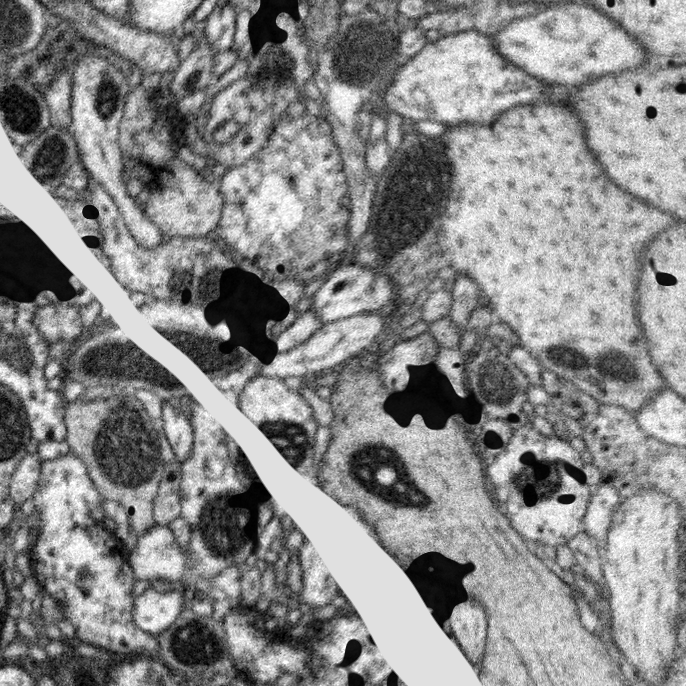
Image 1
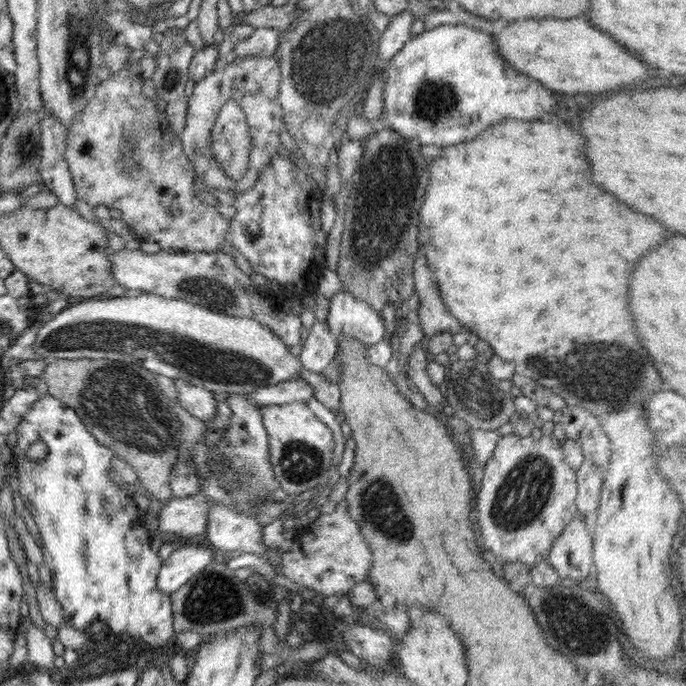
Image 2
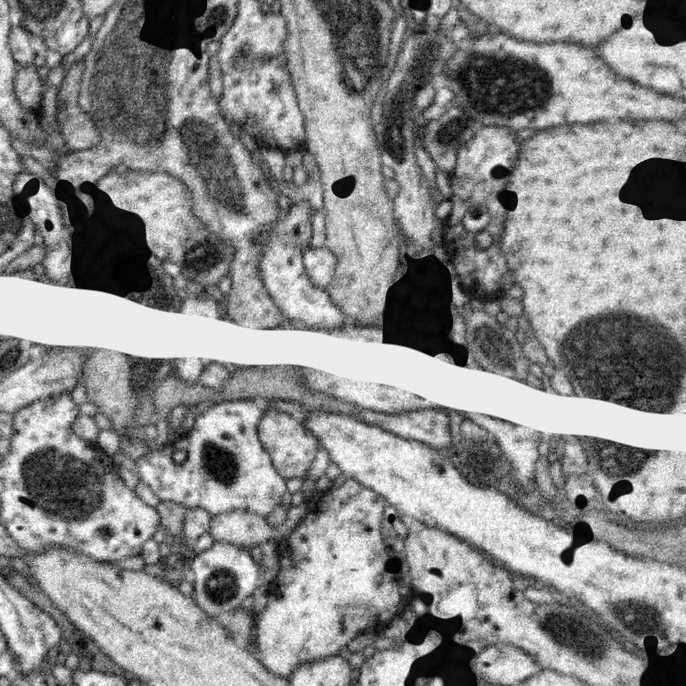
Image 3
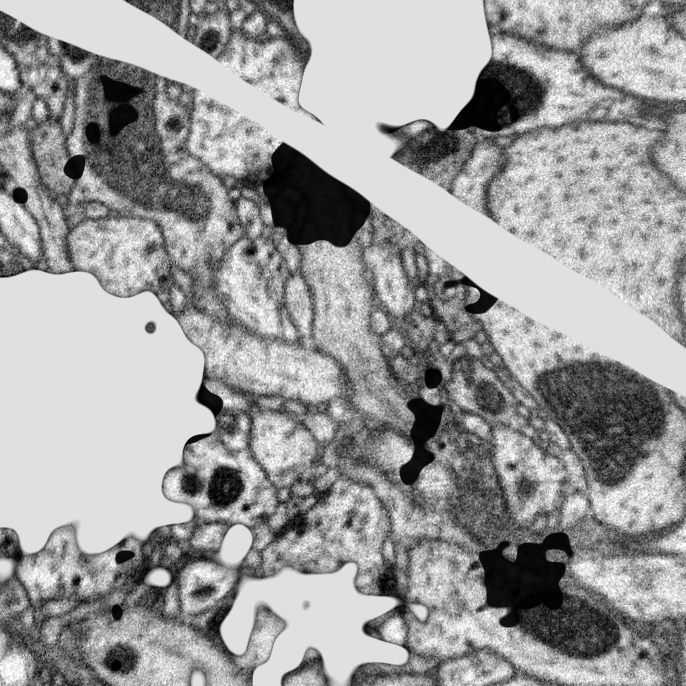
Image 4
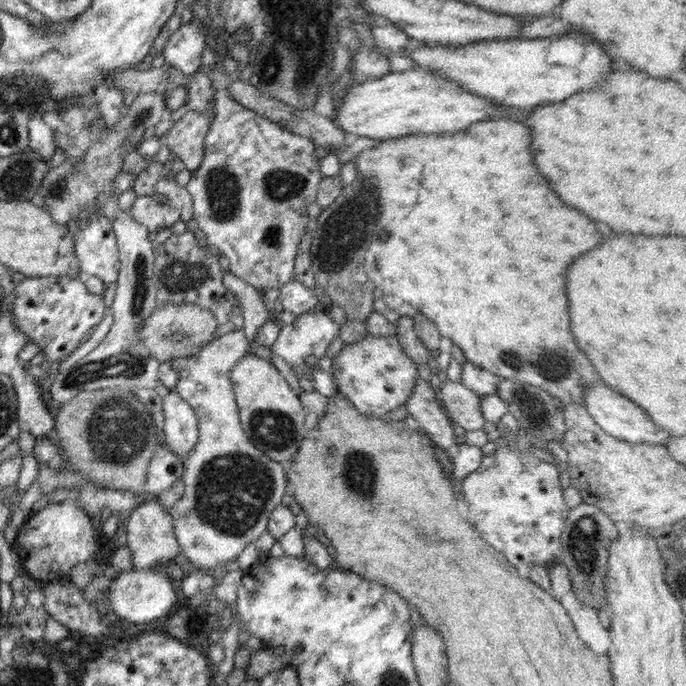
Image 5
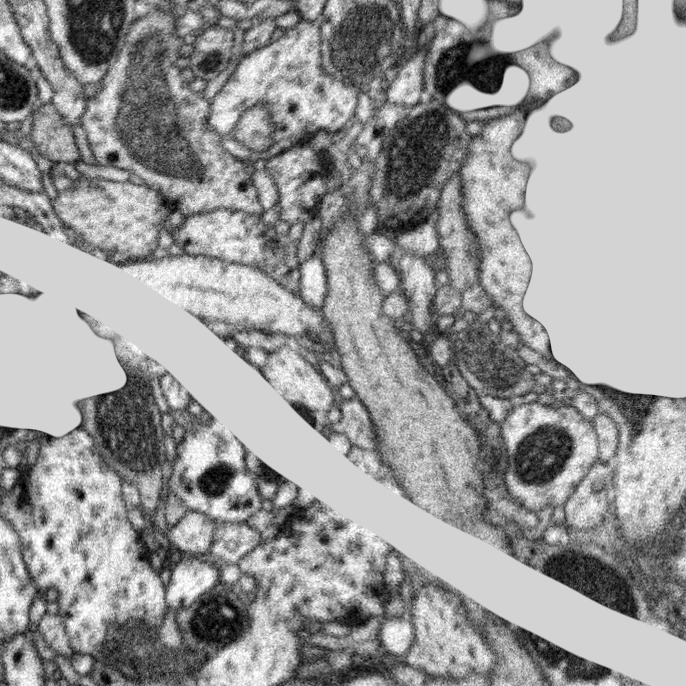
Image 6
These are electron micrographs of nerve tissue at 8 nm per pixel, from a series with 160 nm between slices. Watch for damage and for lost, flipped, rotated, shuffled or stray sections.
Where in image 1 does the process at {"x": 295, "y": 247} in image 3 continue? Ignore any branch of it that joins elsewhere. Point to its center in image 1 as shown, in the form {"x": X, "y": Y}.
{"x": 192, "y": 271}

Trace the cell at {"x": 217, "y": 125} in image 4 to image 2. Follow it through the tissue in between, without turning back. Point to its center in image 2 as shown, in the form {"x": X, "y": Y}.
{"x": 255, "y": 83}

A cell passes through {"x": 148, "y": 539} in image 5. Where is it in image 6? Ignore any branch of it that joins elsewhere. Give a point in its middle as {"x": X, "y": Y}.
{"x": 194, "y": 533}

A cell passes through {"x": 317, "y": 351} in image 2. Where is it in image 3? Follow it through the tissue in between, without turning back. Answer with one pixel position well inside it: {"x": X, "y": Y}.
{"x": 320, "y": 264}

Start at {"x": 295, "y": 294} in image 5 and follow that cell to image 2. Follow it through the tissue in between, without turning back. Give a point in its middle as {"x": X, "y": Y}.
{"x": 349, "y": 316}

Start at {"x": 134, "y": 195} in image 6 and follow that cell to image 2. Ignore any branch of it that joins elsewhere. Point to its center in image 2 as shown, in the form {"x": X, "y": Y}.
{"x": 58, "y": 251}

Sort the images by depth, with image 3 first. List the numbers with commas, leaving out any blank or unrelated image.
3, 4, 6, 2, 1, 5

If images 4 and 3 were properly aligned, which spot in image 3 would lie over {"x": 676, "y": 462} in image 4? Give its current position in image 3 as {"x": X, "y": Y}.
{"x": 681, "y": 461}

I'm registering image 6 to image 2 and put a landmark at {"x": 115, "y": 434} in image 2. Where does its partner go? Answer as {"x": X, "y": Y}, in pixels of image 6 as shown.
{"x": 119, "y": 466}

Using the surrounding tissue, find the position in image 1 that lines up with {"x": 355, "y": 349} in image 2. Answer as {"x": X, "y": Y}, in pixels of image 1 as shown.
{"x": 367, "y": 316}

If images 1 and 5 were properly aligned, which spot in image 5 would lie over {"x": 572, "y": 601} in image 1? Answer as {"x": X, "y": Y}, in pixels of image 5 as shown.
{"x": 567, "y": 614}

